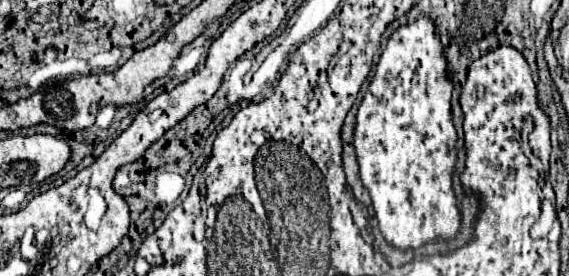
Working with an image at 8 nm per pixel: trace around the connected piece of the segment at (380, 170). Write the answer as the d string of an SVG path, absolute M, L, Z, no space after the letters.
M419 17L417 21L399 27L391 35L377 63L375 77L357 111L353 141L361 183L371 195L381 233L393 247L415 249L429 239L455 237L459 231L461 213L451 189L451 177L457 159L457 131L451 121L451 93L453 83L447 77L447 61L443 57L443 45L435 35L435 25L427 17Z

